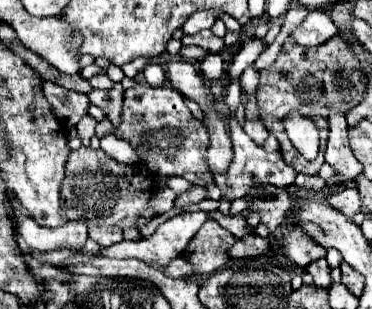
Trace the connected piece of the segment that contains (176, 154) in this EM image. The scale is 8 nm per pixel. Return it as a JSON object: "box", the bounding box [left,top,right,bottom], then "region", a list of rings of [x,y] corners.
{"box":[114,84,214,186],"region":[[[136,84],[134,88],[128,88],[124,92],[124,108],[122,108],[122,124],[118,128],[114,128],[114,134],[128,140],[132,144],[132,148],[136,150],[136,154],[140,156],[140,162],[146,164],[154,174],[160,176],[182,176],[186,178],[190,184],[194,186],[208,186],[214,182],[212,172],[206,164],[206,150],[210,144],[210,136],[208,130],[204,128],[204,124],[200,120],[196,120],[190,110],[184,104],[184,96],[174,90],[174,88],[166,88],[166,86],[150,86],[150,84]]]}

